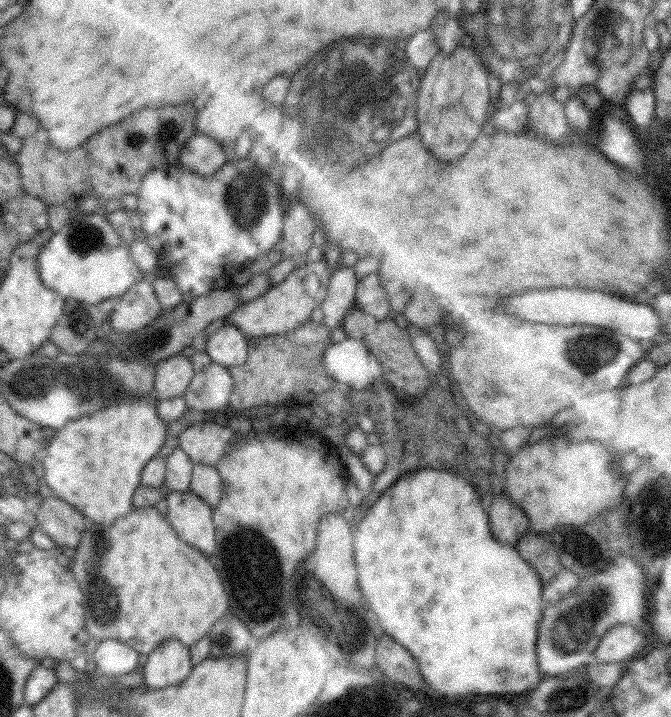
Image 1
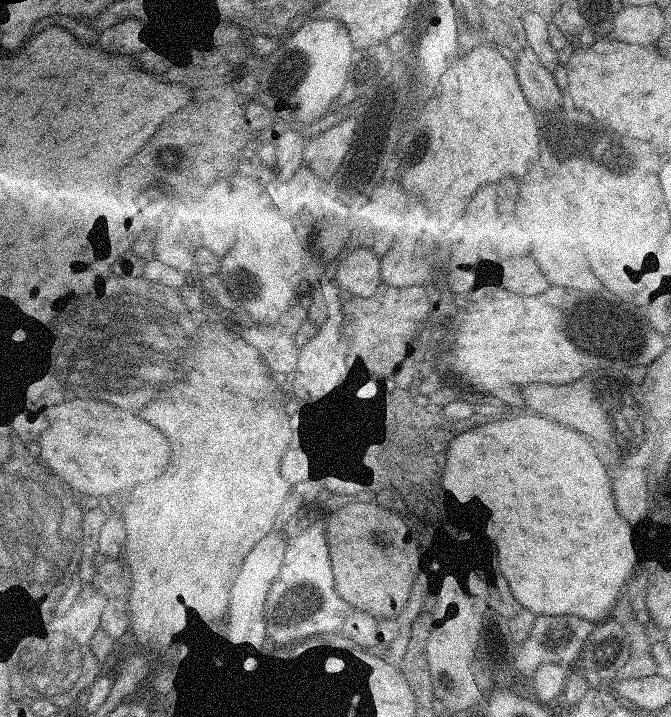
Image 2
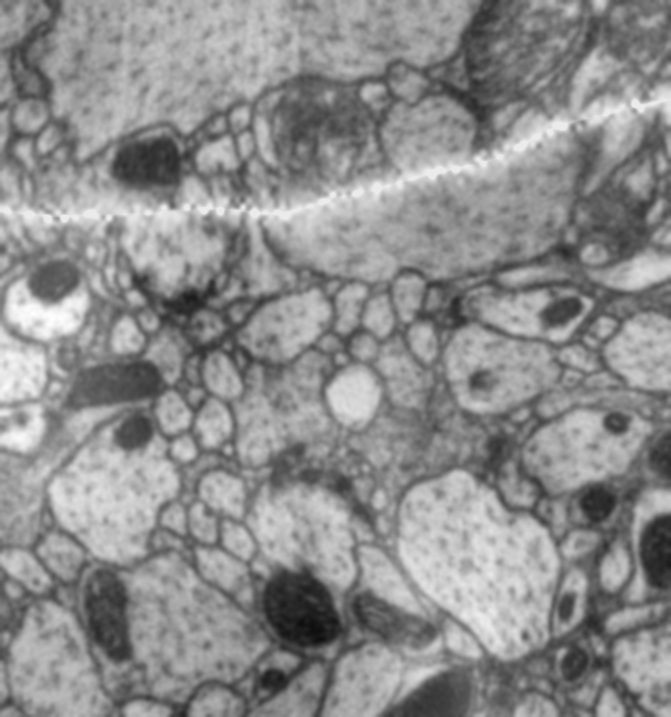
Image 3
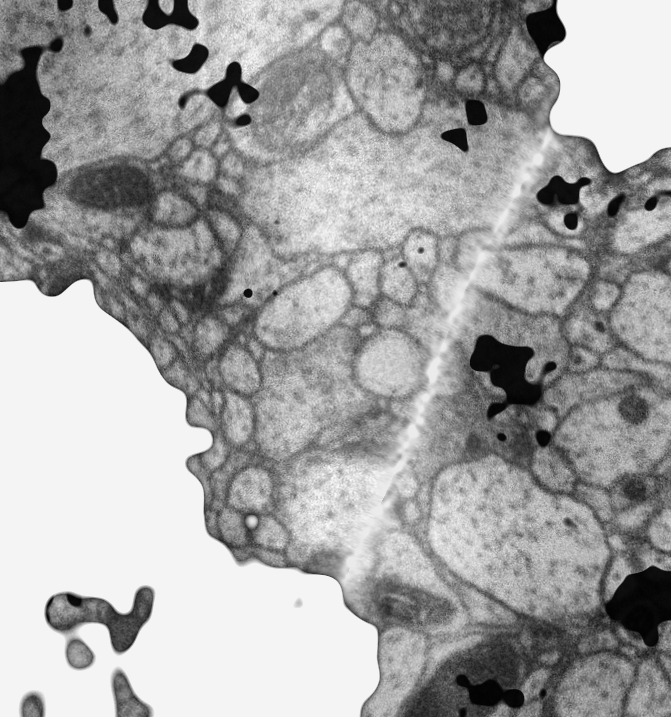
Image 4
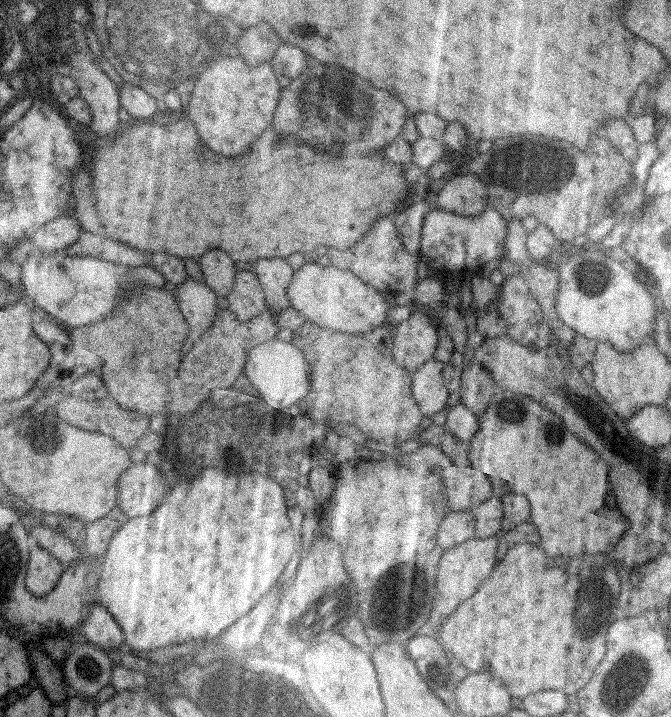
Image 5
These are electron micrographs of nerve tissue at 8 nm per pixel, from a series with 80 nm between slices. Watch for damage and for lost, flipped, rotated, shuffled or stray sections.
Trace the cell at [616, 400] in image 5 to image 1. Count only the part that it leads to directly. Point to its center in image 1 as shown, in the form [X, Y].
[20, 317]

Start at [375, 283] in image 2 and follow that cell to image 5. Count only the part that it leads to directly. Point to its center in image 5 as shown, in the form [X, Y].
[415, 340]

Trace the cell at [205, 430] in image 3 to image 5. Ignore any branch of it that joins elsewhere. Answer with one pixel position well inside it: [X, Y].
[430, 390]

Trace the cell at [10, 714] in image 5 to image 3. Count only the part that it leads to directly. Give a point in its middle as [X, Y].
[609, 712]

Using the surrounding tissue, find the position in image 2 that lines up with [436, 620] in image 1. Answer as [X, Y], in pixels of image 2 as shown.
[575, 525]

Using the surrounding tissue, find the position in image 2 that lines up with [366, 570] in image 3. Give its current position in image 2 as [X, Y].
[560, 388]

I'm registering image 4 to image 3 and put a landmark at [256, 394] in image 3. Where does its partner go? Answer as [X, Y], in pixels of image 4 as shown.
[276, 385]

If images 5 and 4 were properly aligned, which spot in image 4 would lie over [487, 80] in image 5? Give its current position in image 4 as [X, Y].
[141, 104]

